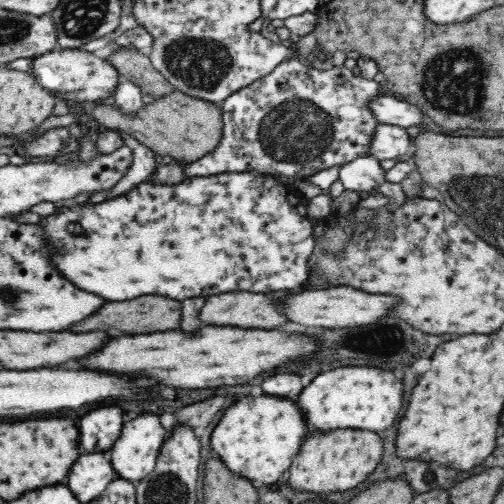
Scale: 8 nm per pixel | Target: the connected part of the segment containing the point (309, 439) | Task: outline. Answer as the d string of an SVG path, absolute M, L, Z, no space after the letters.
M314 430L306 436L300 454L292 460L289 485L300 492L338 492L364 482L380 464L384 446L380 436L368 430Z

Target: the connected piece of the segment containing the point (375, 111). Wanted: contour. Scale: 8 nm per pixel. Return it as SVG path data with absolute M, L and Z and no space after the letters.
M389 93L376 96L368 105L369 112L382 124L392 124L402 128L424 124L428 117L418 107L391 96Z

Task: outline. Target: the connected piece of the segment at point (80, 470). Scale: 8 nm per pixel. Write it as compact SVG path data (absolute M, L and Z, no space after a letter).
M84 454L74 462L68 474L68 486L80 502L90 502L118 477L106 454Z

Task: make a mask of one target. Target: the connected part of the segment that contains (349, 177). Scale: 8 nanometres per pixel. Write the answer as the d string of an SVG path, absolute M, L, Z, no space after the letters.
M361 156L343 164L339 170L339 180L346 190L372 190L384 182L384 170L374 157Z

